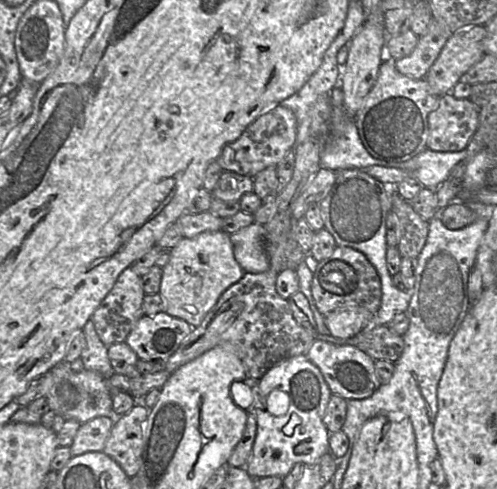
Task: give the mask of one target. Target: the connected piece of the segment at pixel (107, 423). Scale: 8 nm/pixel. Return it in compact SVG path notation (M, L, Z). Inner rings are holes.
M100 416L80 425L70 450L72 456L86 452L101 452L111 433L114 419Z

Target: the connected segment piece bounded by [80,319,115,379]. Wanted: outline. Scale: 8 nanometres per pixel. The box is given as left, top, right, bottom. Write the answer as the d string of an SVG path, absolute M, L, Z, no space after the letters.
M92 320L86 322L82 331L86 338L86 346L80 356L84 368L109 379L115 372L109 361L108 346L99 339Z

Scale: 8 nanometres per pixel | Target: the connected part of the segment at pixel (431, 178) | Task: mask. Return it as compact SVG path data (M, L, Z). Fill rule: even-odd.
M425 149L415 157L401 163L385 161L385 167L400 168L417 179L424 188L435 191L451 174L452 169L468 157L467 150L458 152L437 152Z

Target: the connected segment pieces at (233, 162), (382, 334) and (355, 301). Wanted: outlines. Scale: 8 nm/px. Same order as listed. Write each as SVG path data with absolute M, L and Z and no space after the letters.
M278 105L257 117L234 142L227 144L216 160L221 168L240 175L255 177L257 173L277 164L288 151L295 149L297 120L288 108Z
M388 325L367 326L353 338L353 345L368 354L373 360L396 362L404 349L404 339Z
M337 245L330 257L318 263L311 291L316 307L324 316L347 308L365 308L375 315L381 305L381 280L377 270L363 253L351 247Z

